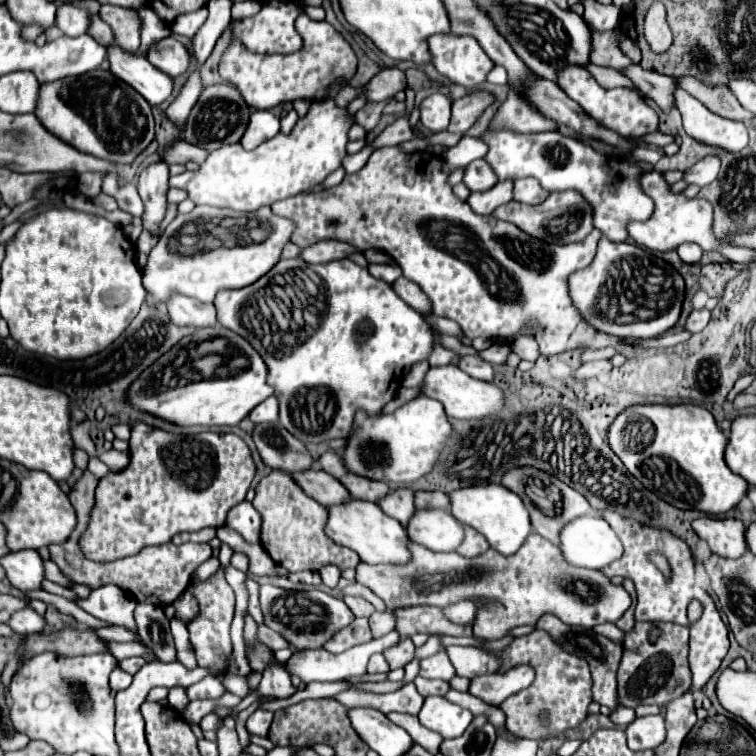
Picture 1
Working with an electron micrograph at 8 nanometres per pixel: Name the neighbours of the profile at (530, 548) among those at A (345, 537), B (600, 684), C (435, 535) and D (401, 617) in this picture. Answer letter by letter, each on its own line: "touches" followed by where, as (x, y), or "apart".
A: touches (392, 563)
B: touches (563, 621)
C: touches (430, 549)
D: touches (417, 605)

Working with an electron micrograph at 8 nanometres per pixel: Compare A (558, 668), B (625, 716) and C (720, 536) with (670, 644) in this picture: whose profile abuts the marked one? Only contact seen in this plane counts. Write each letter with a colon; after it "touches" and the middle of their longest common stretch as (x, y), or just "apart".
A: apart
B: touches (627, 706)
C: apart

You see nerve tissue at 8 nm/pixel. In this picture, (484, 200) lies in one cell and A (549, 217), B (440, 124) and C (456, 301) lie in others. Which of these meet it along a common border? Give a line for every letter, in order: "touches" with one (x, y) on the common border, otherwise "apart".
A: touches (499, 205)
B: apart
C: touches (475, 211)

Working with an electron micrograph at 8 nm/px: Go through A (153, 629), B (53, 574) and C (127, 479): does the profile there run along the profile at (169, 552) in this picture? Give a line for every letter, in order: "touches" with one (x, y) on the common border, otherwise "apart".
A: touches (151, 603)
B: touches (62, 572)
C: touches (112, 559)

